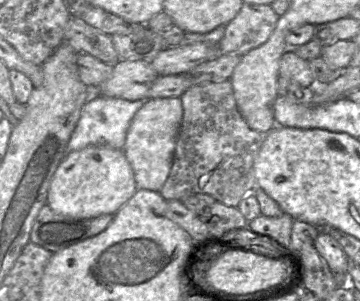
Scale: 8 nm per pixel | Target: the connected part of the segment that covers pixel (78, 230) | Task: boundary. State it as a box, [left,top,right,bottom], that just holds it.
[29,204,113,254]

